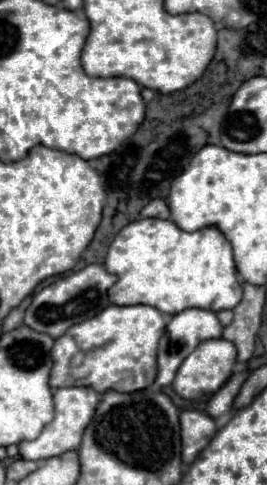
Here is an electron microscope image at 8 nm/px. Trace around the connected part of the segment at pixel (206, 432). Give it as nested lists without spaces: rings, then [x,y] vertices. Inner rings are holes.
[[[184,410],[180,414],[180,426],[182,426],[182,460],[184,464],[192,464],[198,452],[212,440],[216,424],[214,418],[208,416],[206,412]]]

